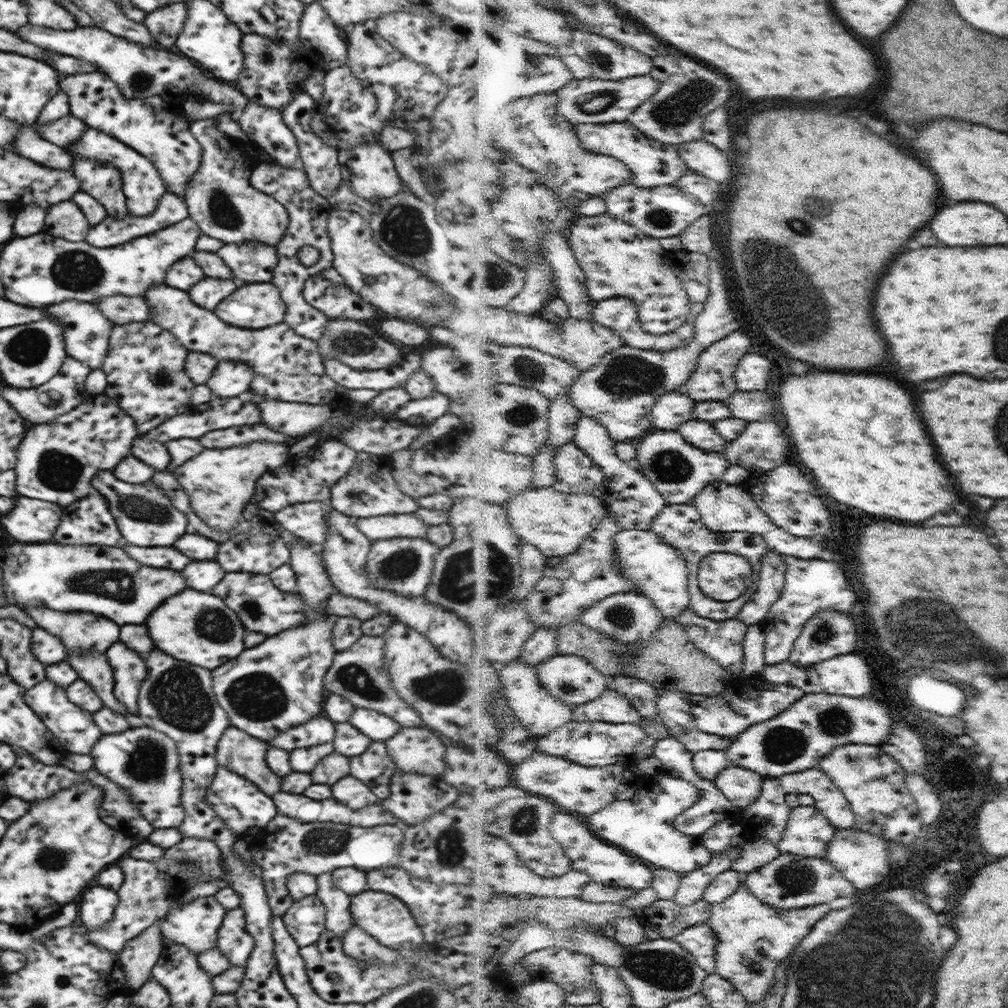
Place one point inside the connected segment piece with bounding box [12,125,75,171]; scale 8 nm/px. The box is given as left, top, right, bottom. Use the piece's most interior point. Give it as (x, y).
(28, 144)

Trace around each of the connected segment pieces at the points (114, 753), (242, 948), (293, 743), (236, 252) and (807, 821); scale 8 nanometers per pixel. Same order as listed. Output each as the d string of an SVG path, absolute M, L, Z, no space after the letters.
M128 727L118 733L103 734L90 751L94 768L120 789L130 792L130 800L154 829L177 828L184 822L180 801L183 777L178 769L178 745L166 733L152 727Z
M240 907L227 911L218 929L217 947L220 954L230 959L230 966L245 967L254 950L254 939L246 930L245 914Z
M324 714L308 720L306 724L292 726L280 733L269 746L282 748L282 750L296 750L296 748L310 748L333 741L335 736L335 723L330 721Z
M248 241L237 245L236 243L223 243L222 248L216 252L224 263L232 269L232 275L248 283L268 283L272 280L272 270L278 266L278 251L276 246Z
M817 804L798 806L779 847L782 853L824 858L838 831Z

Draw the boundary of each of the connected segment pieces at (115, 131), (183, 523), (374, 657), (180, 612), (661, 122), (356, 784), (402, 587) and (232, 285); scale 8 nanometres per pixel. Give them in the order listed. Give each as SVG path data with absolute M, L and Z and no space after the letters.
M100 70L98 72L60 74L59 90L69 99L69 109L77 119L89 127L104 131L156 166L169 193L183 198L186 186L191 182L201 164L203 148L190 131L191 122L180 115L180 111L170 111L164 107L150 106L148 100L129 99L122 95L118 85Z
M111 469L98 470L92 477L91 485L108 502L108 510L114 516L120 534L128 544L137 547L172 546L188 526L184 512L176 510L170 498L152 479L142 484L130 484L114 476Z
M382 635L362 636L348 650L338 651L323 679L326 693L343 696L355 708L380 712L401 724L402 727L422 727L424 722L418 712L400 697L400 693L391 684L391 677L385 662L385 645L386 638L383 638Z
M194 589L182 590L176 596L166 598L144 622L153 644L174 659L214 671L222 664L237 658L244 650L248 631L242 621L228 608L224 599L212 592Z
M660 56L654 58L652 68L654 77L662 81L660 92L646 104L642 104L634 115L630 116L630 122L638 125L648 136L654 137L664 143L680 146L688 142L704 140L706 131L704 124L706 118L726 104L732 96L732 82L718 72L702 66L700 62L694 62L692 58L678 58L674 56Z
M346 776L331 787L331 796L352 809L360 809L374 804L378 798L360 780Z
M422 538L372 541L372 550L366 556L366 573L376 587L400 595L422 596L432 582L434 558L440 549L437 544Z
M204 276L198 280L188 292L191 300L197 306L213 311L226 296L236 291L237 284L232 280L216 280L216 278Z

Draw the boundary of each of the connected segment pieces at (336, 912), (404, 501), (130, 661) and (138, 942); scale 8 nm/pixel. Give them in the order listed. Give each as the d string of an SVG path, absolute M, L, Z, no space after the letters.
M324 872L317 877L316 895L326 905L326 929L341 937L352 926L349 906L351 895L344 893L332 879L331 872Z
M361 452L356 456L349 471L332 485L329 502L333 510L353 518L372 518L373 516L416 512L419 508L417 499L400 491L393 471L390 457Z
M120 640L108 648L105 656L113 669L115 698L126 713L139 715L138 696L142 682L147 676L145 659L138 652L128 649Z
M159 919L138 936L128 940L119 955L120 965L126 974L126 986L134 991L146 983L146 978L161 955L163 938L160 936L160 927Z

